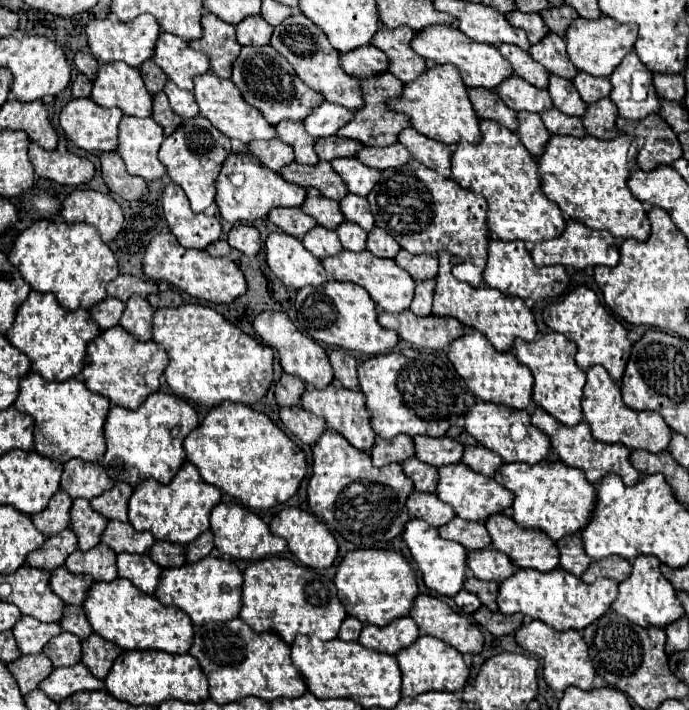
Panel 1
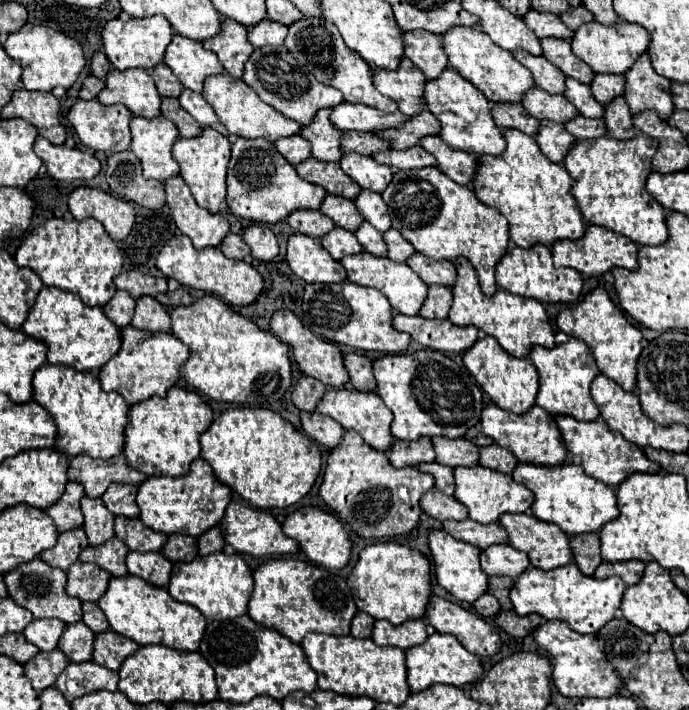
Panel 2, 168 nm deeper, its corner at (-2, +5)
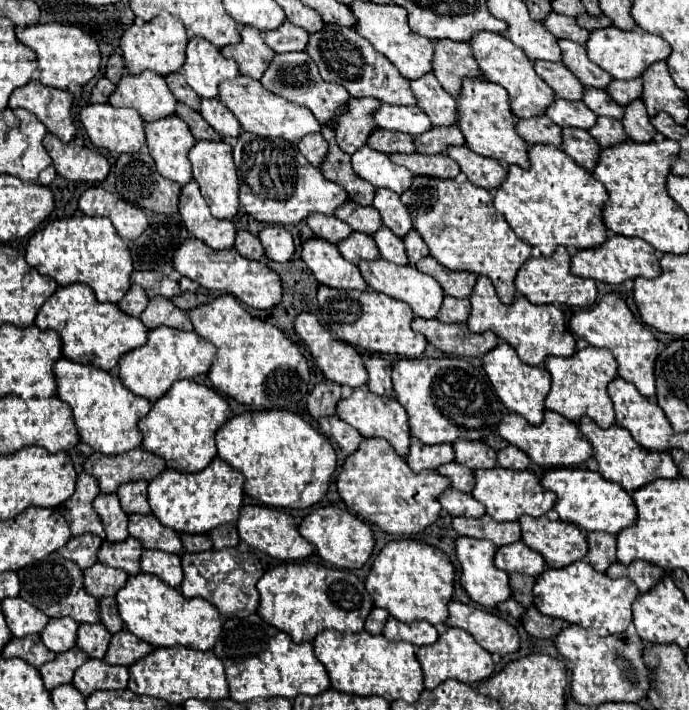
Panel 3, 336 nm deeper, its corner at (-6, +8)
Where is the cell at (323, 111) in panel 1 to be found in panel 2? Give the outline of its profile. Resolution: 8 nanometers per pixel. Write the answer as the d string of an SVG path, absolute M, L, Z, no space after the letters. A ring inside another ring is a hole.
M341 102L333 108L331 122L347 132L347 130L359 130L359 132L377 132L377 130L387 130L387 128L397 128L407 122L407 116L397 110L397 112L383 112L371 106L363 104L349 104Z

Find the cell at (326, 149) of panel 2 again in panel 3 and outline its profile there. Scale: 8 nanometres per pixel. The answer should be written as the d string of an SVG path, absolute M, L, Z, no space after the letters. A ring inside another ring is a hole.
M351 97L347 101L347 111L337 115L331 123L337 145L353 155L359 147L365 145L369 133L375 129L375 123L371 121L371 111L379 107L379 101L367 97L367 99L355 99Z

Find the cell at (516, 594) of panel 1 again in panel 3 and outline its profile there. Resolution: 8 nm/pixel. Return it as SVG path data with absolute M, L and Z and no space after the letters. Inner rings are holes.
M575 561L561 569L545 569L533 585L533 605L539 613L563 619L583 629L593 629L599 635L623 633L631 623L631 603L639 589L629 577L611 579L597 573L587 561Z

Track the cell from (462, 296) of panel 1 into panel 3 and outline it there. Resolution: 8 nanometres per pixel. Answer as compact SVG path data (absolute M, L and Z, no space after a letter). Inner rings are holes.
M477 277L469 301L471 313L467 319L467 327L471 329L471 333L493 331L499 339L509 343L517 351L519 359L527 365L541 365L547 355L569 357L575 353L575 337L563 317L563 311L557 305L533 305L523 295L517 295L511 305L503 305L489 277Z

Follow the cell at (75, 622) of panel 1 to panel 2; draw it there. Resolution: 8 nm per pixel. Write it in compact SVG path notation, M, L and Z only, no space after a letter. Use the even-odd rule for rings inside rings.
M83 602L83 622L85 622L95 634L109 630L109 622L107 622L107 618L105 618L105 614L103 614L103 610L99 608L97 602Z

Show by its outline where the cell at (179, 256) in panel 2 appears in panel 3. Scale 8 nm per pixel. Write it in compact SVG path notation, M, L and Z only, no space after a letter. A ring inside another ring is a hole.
M187 239L183 245L179 245L179 251L175 251L173 267L181 275L199 283L201 287L219 289L223 293L229 293L253 309L269 309L281 301L279 275L261 261L247 261L235 249L213 251L209 245L205 245L199 239Z

